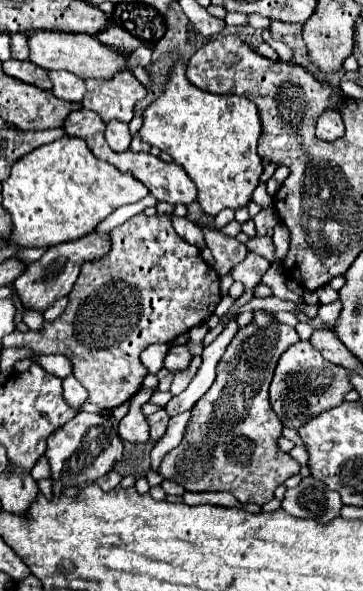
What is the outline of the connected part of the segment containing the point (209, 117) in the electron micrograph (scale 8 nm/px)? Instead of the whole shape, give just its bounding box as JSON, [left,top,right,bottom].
[140,58,262,216]

